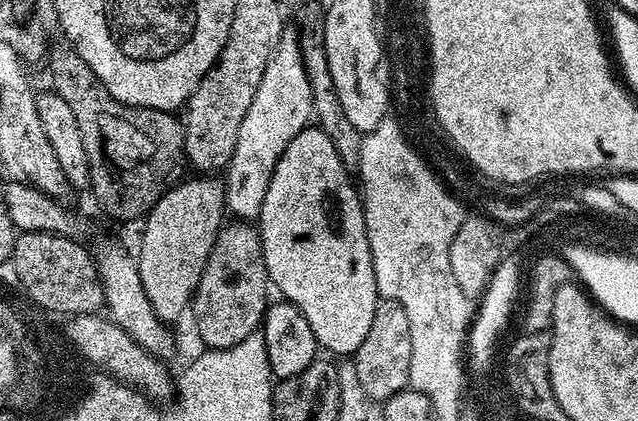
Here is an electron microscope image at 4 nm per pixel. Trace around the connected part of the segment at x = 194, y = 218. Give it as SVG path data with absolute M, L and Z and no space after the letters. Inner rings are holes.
M193 176L182 180L164 194L149 209L144 219L145 231L141 234L141 247L135 250L139 280L143 280L143 292L147 292L147 300L151 300L151 308L155 308L155 316L159 316L167 324L174 324L181 317L186 317L190 309L193 294L197 291L199 276L203 276L203 268L207 264L207 256L211 256L211 248L217 239L227 218L225 208L225 183L217 176Z

